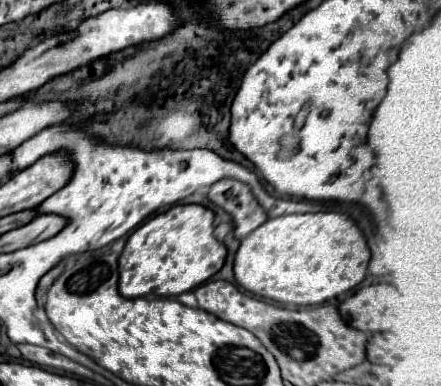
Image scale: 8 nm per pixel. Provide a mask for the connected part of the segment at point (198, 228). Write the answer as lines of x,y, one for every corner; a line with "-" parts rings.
174,205
164,213
158,213
142,227
138,227
126,241
124,251
118,257
118,291
122,297
144,297
148,293
160,297
176,297
192,291
220,271
226,259
226,247
214,237
214,213
202,205

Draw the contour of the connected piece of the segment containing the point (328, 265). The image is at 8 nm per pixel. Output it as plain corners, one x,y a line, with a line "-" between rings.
294,213
268,219
240,241
234,279
246,291
282,305
320,305
360,285
370,249
358,225
346,213

